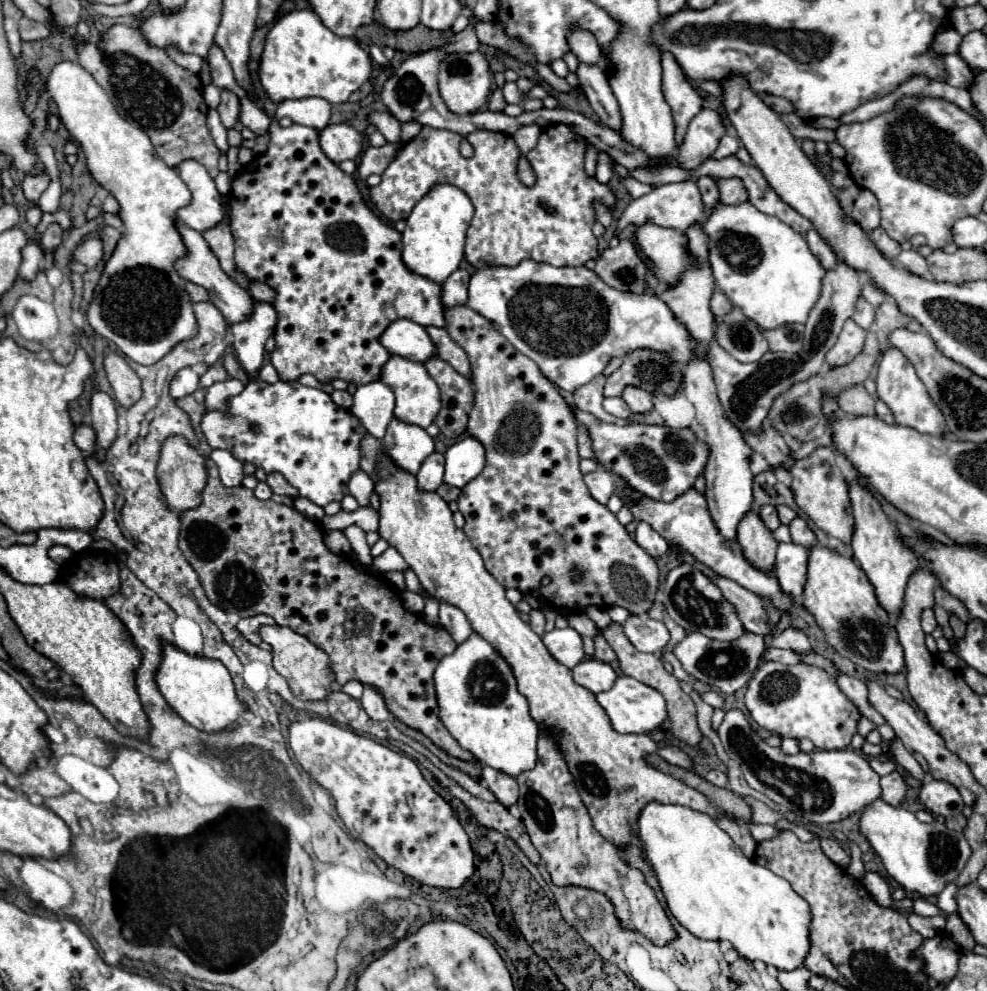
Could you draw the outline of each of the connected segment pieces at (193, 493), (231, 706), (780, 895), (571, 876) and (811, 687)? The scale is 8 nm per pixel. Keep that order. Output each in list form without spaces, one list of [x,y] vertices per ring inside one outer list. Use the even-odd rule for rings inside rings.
[[[181,436],[167,438],[161,450],[161,458],[157,464],[157,478],[159,486],[163,490],[163,496],[167,498],[169,508],[173,508],[177,514],[183,514],[187,508],[199,506],[199,492],[203,490],[207,472],[205,472],[205,458],[199,454],[199,450],[191,448]]]
[[[161,640],[161,662],[155,672],[155,682],[167,704],[191,726],[205,732],[231,728],[245,710],[245,706],[235,696],[235,688],[227,668],[219,660],[187,654],[165,640]]]
[[[651,802],[643,808],[637,826],[647,862],[655,870],[667,906],[681,926],[703,940],[729,940],[735,950],[747,960],[761,960],[783,972],[791,972],[803,966],[811,948],[811,910],[809,904],[789,886],[787,880],[747,858],[729,838],[729,834],[723,832],[715,824],[715,820],[703,812],[695,812],[677,804],[671,806]]]
[[[539,736],[537,744],[537,764],[533,770],[521,772],[519,782],[519,812],[525,822],[527,834],[541,854],[541,860],[547,866],[547,872],[555,886],[581,886],[603,892],[613,908],[615,916],[623,930],[635,930],[649,938],[657,946],[665,946],[677,938],[673,924],[669,922],[661,902],[657,900],[653,888],[647,884],[641,870],[629,866],[621,856],[621,850],[605,840],[591,822],[591,816],[585,804],[575,792],[567,764],[559,756],[553,736]]]
[[[761,664],[747,684],[745,706],[759,728],[769,730],[781,738],[809,738],[819,750],[847,748],[863,716],[859,708],[845,696],[833,676],[827,676],[827,672],[807,664]]]

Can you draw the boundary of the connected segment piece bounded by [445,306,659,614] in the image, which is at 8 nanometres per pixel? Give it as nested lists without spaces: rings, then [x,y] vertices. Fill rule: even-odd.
[[[467,306],[451,308],[451,312],[445,310],[445,320],[449,336],[469,356],[473,408],[467,434],[483,444],[487,458],[481,474],[461,488],[457,500],[465,518],[463,532],[481,554],[487,572],[503,588],[515,588],[523,594],[539,592],[561,612],[583,612],[587,606],[621,606],[631,614],[647,614],[655,602],[659,568],[655,558],[627,534],[615,514],[587,492],[579,470],[577,422],[559,390],[539,372],[533,360],[515,352],[495,326],[475,310]],[[575,572],[581,572],[581,576],[575,578]]]

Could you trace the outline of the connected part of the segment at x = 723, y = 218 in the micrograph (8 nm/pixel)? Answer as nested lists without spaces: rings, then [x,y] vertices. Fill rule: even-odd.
[[[743,202],[739,206],[719,204],[705,220],[703,230],[709,236],[709,260],[717,288],[725,292],[735,306],[743,308],[743,312],[747,312],[751,320],[755,320],[763,330],[773,330],[785,324],[807,320],[809,310],[815,306],[819,298],[821,276],[825,270],[807,248],[807,240],[803,236],[799,236],[793,228],[789,228],[775,216],[759,212],[749,202]]]

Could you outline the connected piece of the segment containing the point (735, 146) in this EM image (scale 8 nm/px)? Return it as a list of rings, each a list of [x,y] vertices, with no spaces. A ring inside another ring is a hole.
[[[725,134],[719,140],[719,146],[717,146],[713,158],[715,160],[723,160],[723,158],[729,158],[729,156],[735,156],[737,150],[739,150],[739,138],[733,136],[733,134]]]

